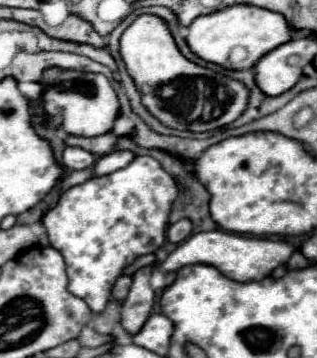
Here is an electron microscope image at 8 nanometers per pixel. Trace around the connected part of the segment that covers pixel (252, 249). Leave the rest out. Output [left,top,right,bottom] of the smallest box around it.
[163,230,295,282]

